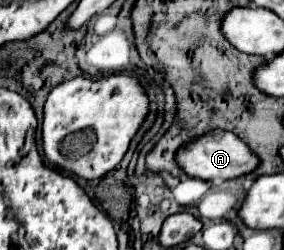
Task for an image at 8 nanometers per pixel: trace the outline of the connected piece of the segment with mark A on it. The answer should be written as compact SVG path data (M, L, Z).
M212 130L210 134L194 140L192 144L188 144L186 148L182 148L176 154L176 160L188 176L200 178L206 182L242 178L242 176L254 172L254 168L258 168L258 158L254 156L254 152L250 152L250 148L242 140L238 140L238 136L234 136L234 132L224 132L224 130Z

